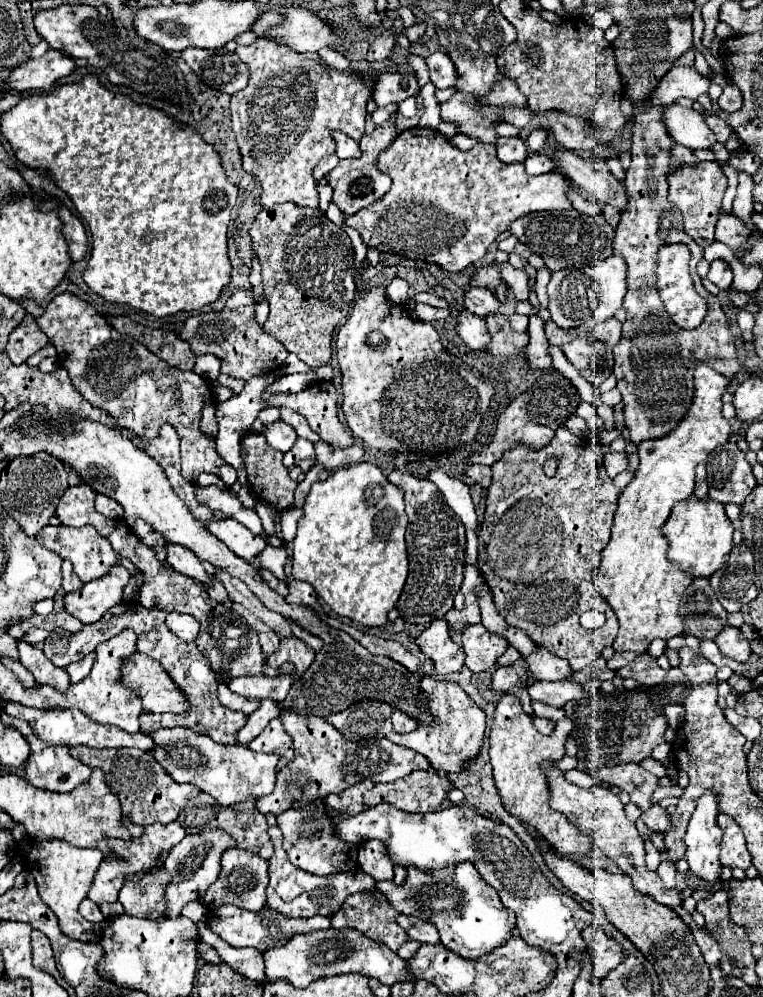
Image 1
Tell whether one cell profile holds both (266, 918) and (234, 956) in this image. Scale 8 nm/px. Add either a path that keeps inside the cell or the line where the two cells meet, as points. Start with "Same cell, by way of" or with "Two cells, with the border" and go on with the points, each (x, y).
Two cells, with the border (207, 923), (212, 932), (215, 932), (230, 946), (234, 948), (252, 947), (263, 953)

